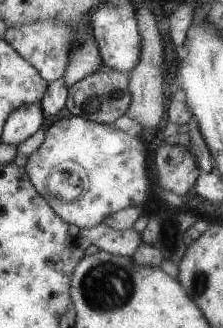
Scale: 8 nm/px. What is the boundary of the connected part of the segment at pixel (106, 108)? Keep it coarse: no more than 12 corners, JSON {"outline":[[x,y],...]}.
{"outline":[[97,71],[69,87],[66,107],[113,124],[130,107],[128,72]]}

